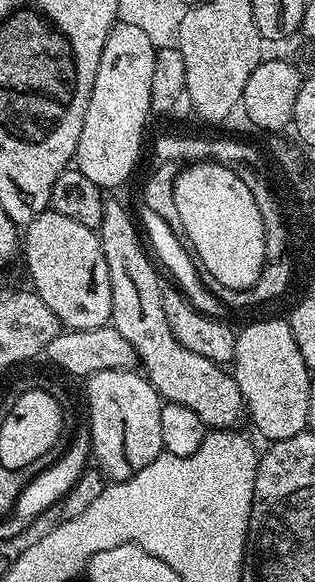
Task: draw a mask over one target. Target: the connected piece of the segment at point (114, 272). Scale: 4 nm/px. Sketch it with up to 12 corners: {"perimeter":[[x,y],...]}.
{"perimeter":[[106,202],[111,326],[164,402],[206,428],[246,414],[222,364],[175,341],[133,215]]}

